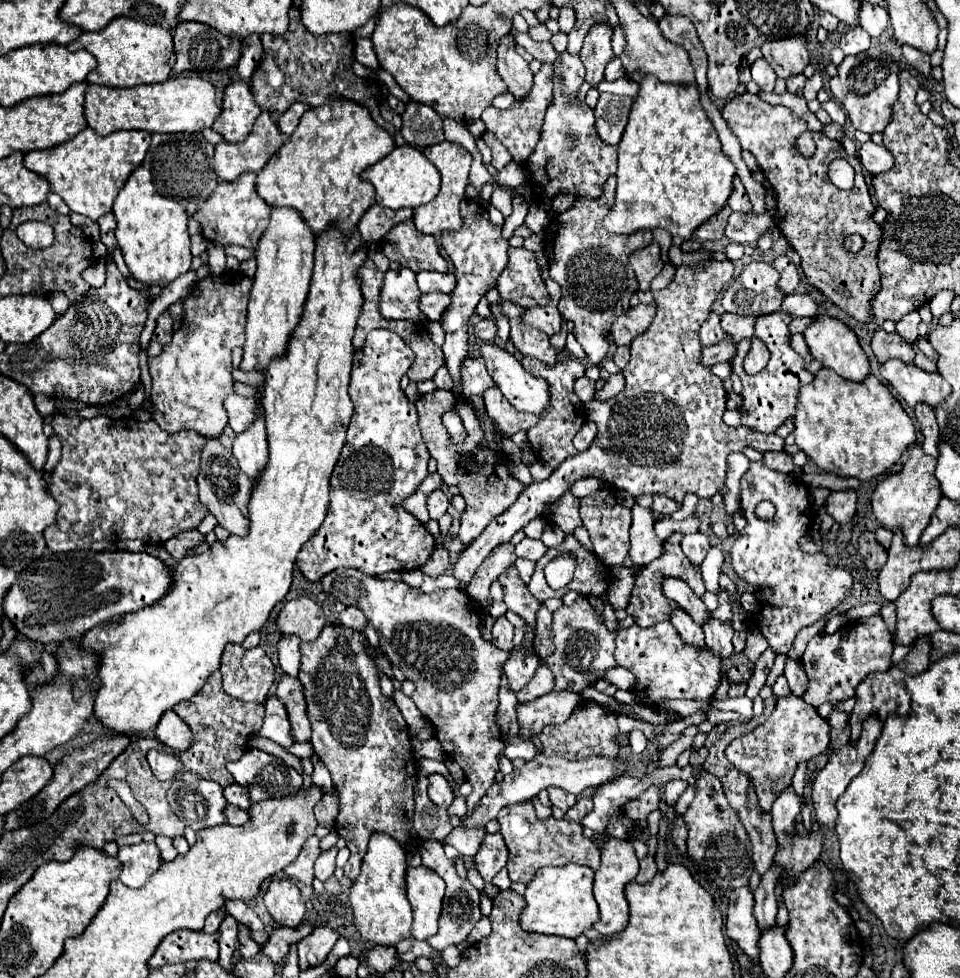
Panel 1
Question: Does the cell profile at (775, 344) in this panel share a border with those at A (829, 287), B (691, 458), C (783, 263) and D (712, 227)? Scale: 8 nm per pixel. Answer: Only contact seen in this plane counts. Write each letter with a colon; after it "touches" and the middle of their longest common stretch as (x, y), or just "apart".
A: apart
B: touches (755, 430)
C: apart
D: apart

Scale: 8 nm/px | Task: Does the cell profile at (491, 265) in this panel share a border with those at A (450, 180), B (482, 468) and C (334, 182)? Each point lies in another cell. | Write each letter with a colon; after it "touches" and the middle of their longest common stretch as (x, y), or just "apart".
A: touches (460, 216)
B: touches (455, 394)
C: apart

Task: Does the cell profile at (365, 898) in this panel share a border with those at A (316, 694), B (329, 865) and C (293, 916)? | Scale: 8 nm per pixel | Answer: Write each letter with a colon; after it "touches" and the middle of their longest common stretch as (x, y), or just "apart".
A: touches (367, 848)
B: apart
C: apart

